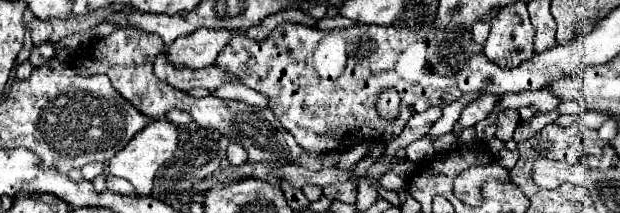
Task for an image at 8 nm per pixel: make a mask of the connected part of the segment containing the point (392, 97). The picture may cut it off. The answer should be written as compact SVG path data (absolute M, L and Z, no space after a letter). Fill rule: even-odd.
M384 90L378 100L378 112L382 118L396 118L398 116L398 106L400 106L400 96L396 90Z

